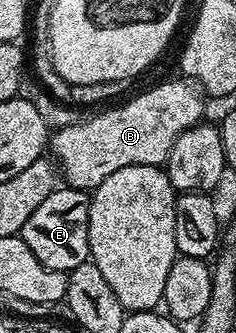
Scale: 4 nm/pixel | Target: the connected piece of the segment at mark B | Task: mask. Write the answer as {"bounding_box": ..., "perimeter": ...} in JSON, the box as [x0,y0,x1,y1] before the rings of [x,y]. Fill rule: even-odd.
{"bounding_box":[51,80,206,192],"perimeter":[[[180,80],[181,82],[161,82],[158,86],[153,86],[150,90],[145,90],[142,94],[137,94],[134,98],[126,97],[124,101],[120,104],[110,105],[108,108],[102,109],[100,112],[102,114],[97,114],[94,118],[89,118],[86,122],[77,122],[74,126],[65,126],[61,131],[58,132],[57,135],[52,135],[51,138],[51,154],[53,150],[52,157],[54,159],[61,158],[61,166],[59,162],[59,174],[62,179],[65,178],[70,187],[75,190],[84,190],[86,192],[92,192],[97,189],[97,186],[103,181],[107,180],[107,176],[111,176],[111,172],[119,172],[119,168],[127,168],[128,166],[160,166],[164,167],[169,160],[169,153],[171,152],[171,148],[175,144],[175,140],[179,137],[183,132],[187,132],[187,128],[191,128],[192,126],[198,125],[202,121],[201,118],[205,114],[205,102],[206,99],[203,97],[202,91],[198,89],[194,83],[188,80]]]}

